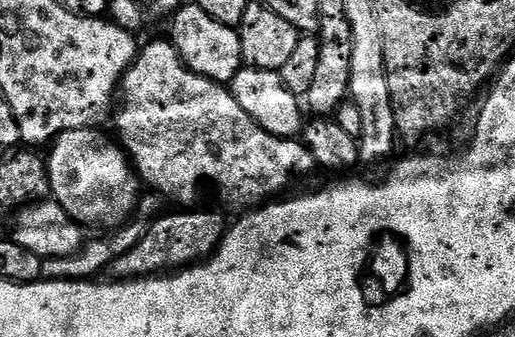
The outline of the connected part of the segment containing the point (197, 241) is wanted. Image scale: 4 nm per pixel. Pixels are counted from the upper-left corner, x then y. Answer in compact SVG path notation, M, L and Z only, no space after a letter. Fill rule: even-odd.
M162 213L146 225L143 240L139 240L131 252L113 260L107 271L108 277L113 280L151 278L200 264L216 254L226 229L227 221L221 214Z

